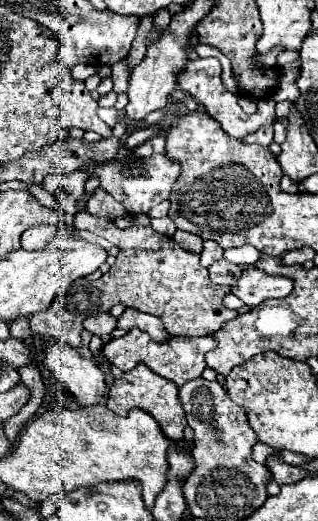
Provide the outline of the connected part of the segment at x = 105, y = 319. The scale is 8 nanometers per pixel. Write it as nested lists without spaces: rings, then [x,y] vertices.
[[[107,311],[107,313],[97,313],[97,315],[93,315],[93,317],[87,317],[87,319],[83,321],[83,325],[85,325],[85,329],[87,329],[89,333],[93,333],[93,335],[103,335],[103,333],[111,333],[111,331],[115,329],[117,319]]]

